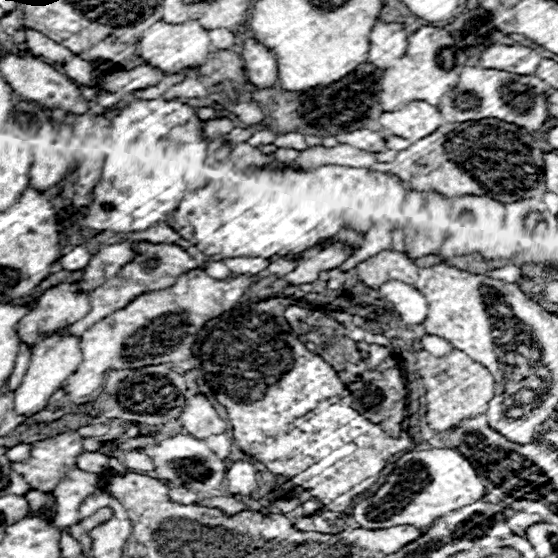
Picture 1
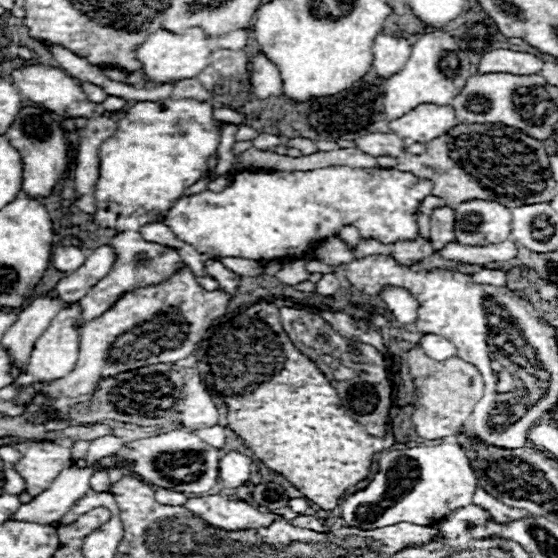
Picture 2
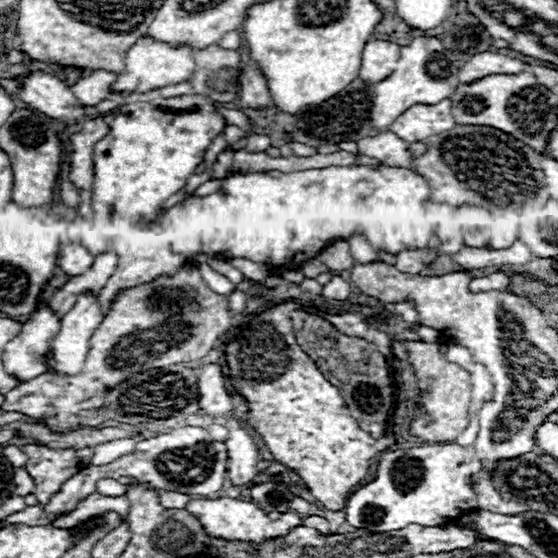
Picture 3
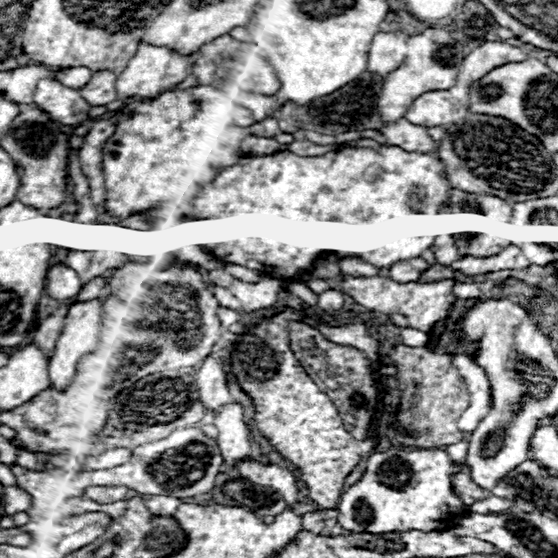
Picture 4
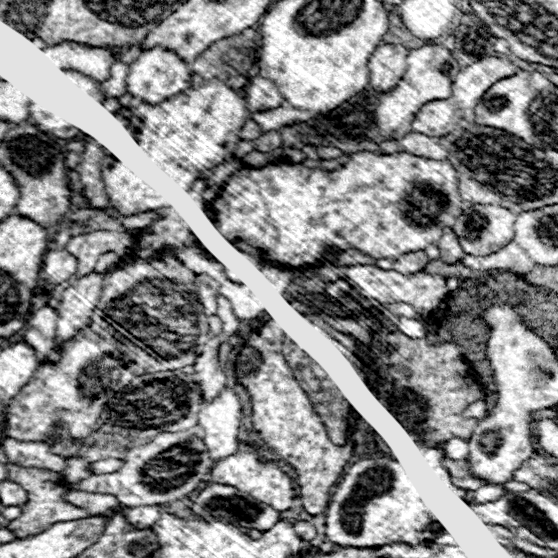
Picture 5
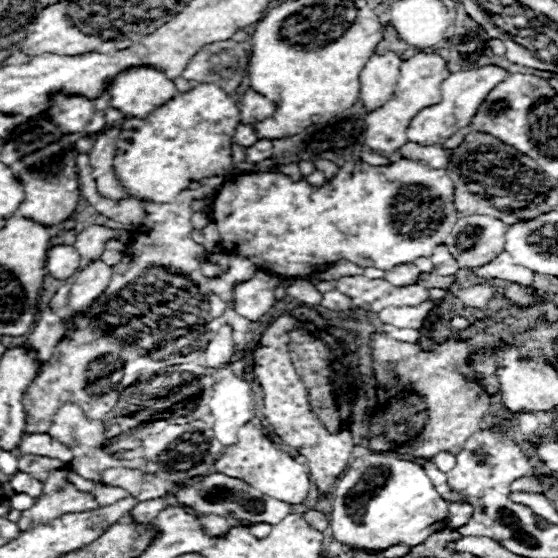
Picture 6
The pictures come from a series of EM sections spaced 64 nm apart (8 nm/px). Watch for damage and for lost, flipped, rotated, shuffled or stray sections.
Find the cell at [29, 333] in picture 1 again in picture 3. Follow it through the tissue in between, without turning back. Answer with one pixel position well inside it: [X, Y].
[25, 357]

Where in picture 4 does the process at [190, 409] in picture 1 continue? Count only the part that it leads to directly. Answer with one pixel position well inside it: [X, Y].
[213, 378]

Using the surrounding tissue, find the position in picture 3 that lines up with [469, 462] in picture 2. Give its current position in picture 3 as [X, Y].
[477, 462]

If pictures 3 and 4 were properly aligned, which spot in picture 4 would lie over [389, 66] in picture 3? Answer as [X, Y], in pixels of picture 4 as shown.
[400, 52]

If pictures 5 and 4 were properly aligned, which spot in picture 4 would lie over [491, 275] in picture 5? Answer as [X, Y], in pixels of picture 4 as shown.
[490, 281]

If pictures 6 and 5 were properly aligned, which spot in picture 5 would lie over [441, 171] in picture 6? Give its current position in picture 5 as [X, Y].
[448, 164]

